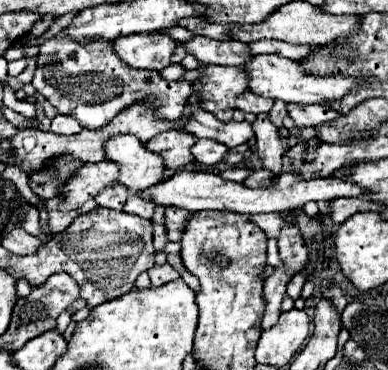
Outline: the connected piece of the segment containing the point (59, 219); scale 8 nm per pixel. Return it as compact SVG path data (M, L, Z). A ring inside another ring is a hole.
M53 198L49 200L49 228L51 228L51 234L57 234L57 232L63 232L75 218L75 212L59 212L57 210L59 206L59 198Z

